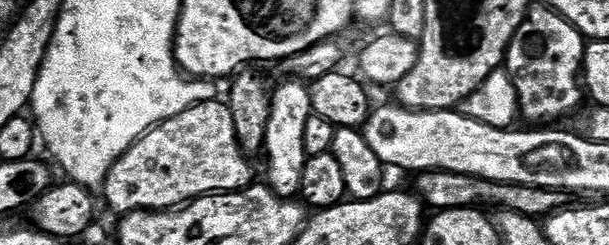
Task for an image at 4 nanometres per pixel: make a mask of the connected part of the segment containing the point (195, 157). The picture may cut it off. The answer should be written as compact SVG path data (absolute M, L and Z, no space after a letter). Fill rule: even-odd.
M213 99L207 103L198 103L194 107L189 107L184 113L180 113L176 117L172 117L168 121L158 123L150 131L146 131L137 141L127 149L118 160L112 165L112 169L108 173L104 184L104 192L106 191L106 203L112 210L118 211L119 216L127 215L133 211L169 211L171 209L177 209L192 199L199 199L201 195L220 195L223 193L237 193L253 184L254 171L250 168L251 161L245 151L237 141L236 128L232 121L232 113L230 112L230 106L226 101L219 101Z

